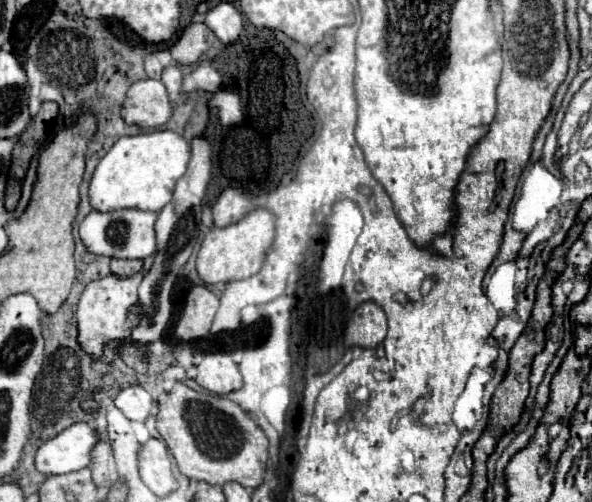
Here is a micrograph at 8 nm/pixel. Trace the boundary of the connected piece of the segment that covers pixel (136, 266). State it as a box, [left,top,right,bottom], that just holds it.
[111,258,143,276]

